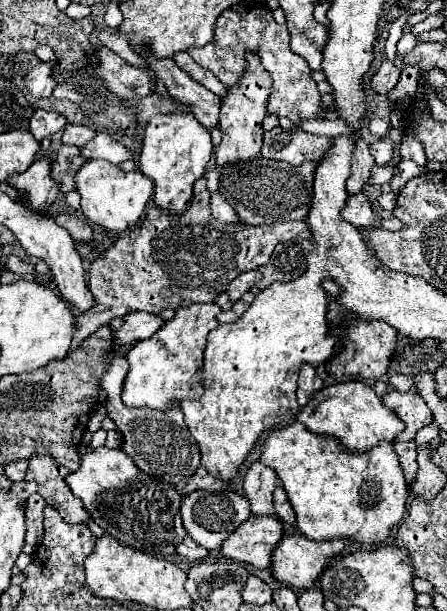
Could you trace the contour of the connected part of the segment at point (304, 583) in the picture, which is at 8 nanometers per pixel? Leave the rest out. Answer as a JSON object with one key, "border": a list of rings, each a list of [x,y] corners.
{"border":[[[293,533],[293,535],[285,535],[271,557],[271,567],[273,567],[273,575],[277,581],[281,581],[287,587],[295,587],[295,589],[309,589],[313,587],[313,581],[319,579],[319,575],[323,573],[323,569],[327,567],[327,563],[337,557],[343,547],[345,547],[347,539],[335,539],[335,541],[311,541],[307,537],[303,537],[301,533]]]}

